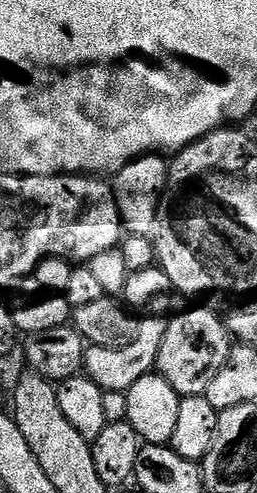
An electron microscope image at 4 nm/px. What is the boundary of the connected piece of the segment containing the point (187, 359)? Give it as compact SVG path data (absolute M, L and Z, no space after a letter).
M209 307L189 309L178 317L168 318L167 335L163 335L163 347L159 347L159 355L155 366L171 387L182 397L200 397L207 391L211 379L219 375L219 367L227 363L231 348L229 328L224 323L222 314Z

